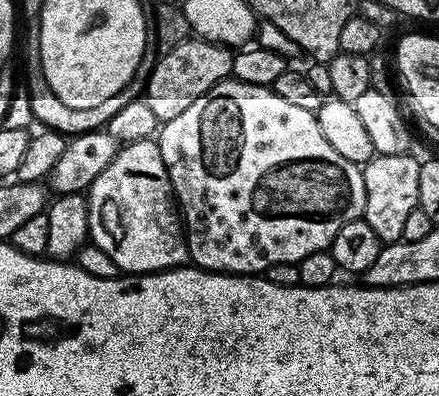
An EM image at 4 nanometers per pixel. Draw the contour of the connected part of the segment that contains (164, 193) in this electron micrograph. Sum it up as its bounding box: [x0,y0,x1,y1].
[86,138,189,275]

